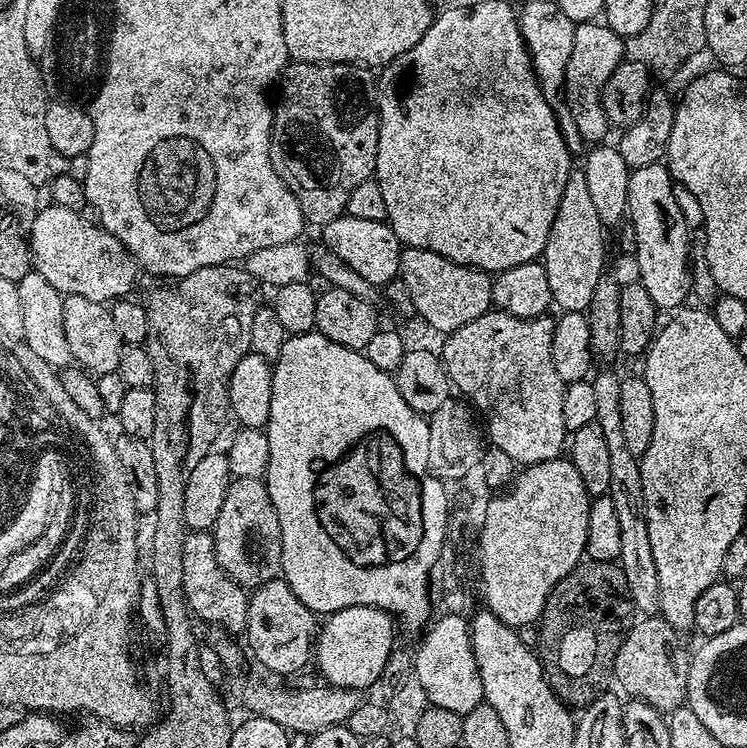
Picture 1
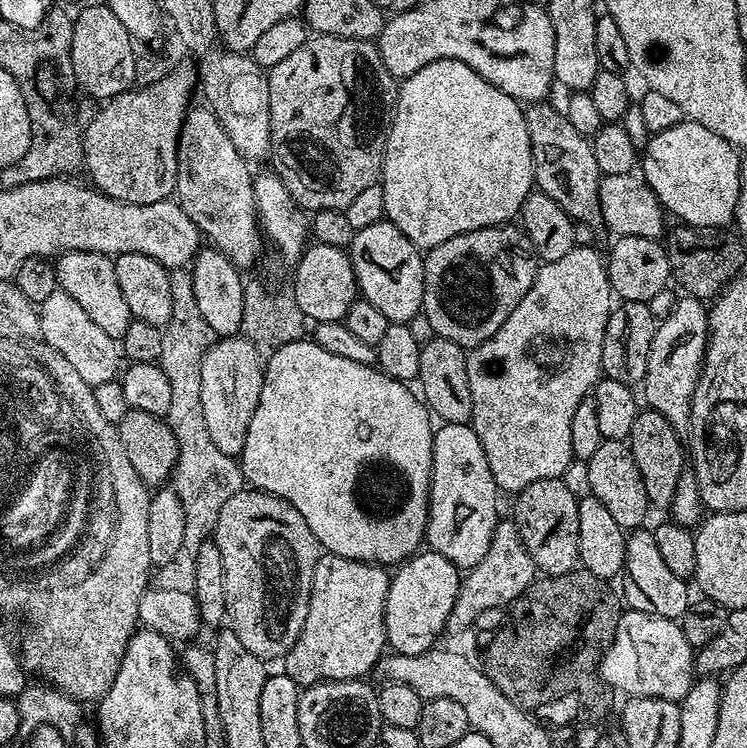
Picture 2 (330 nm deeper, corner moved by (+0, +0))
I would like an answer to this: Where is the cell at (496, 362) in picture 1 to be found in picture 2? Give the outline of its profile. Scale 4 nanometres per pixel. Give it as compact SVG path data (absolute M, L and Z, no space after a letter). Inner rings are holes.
M574 247L570 254L557 260L545 260L536 269L536 277L526 290L522 302L510 310L510 318L498 326L498 330L486 342L467 353L466 374L470 378L470 402L472 403L472 429L478 434L478 442L482 442L482 450L486 454L486 466L490 466L490 474L494 478L497 489L501 493L511 492L517 494L531 483L540 482L542 479L563 477L564 471L574 464L572 447L570 446L570 425L574 414L578 411L578 402L589 399L590 393L595 389L596 383L602 379L602 342L606 334L608 319L614 307L614 293L608 281L608 265L605 257L595 252L595 247Z

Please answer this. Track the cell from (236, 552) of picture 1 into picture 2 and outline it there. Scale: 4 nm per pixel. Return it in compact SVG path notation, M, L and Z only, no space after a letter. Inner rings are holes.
M241 490L238 494L234 494L234 498L230 498L222 505L222 514L218 514L214 539L218 550L222 550L222 566L226 569L227 627L231 628L234 634L238 634L242 646L246 646L246 650L250 650L250 654L254 654L258 659L265 662L283 661L284 657L288 655L288 651L294 646L294 642L298 642L298 634L302 634L302 626L306 626L306 610L310 610L310 586L314 578L314 566L322 555L318 538L314 538L314 530L310 530L310 526L306 526L306 518L302 518L302 514L298 514L298 510L294 510L294 506L290 506L290 502L277 496L271 496L268 492Z

